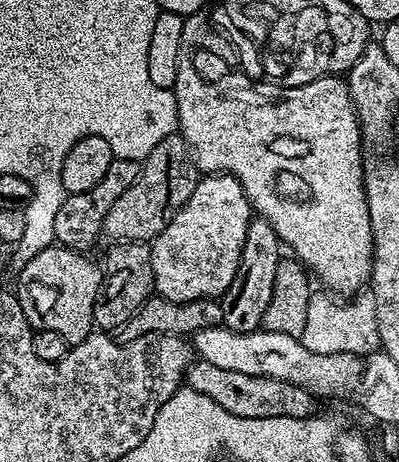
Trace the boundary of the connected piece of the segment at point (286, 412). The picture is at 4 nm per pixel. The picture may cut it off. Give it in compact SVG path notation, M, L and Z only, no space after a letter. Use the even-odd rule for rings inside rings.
M196 359L187 367L185 384L197 390L197 394L213 398L221 410L229 410L229 414L237 418L305 418L316 411L316 397L301 386L293 386L293 382L281 382L281 378L250 376L237 370L221 370L221 366L213 366L213 362L201 359Z

